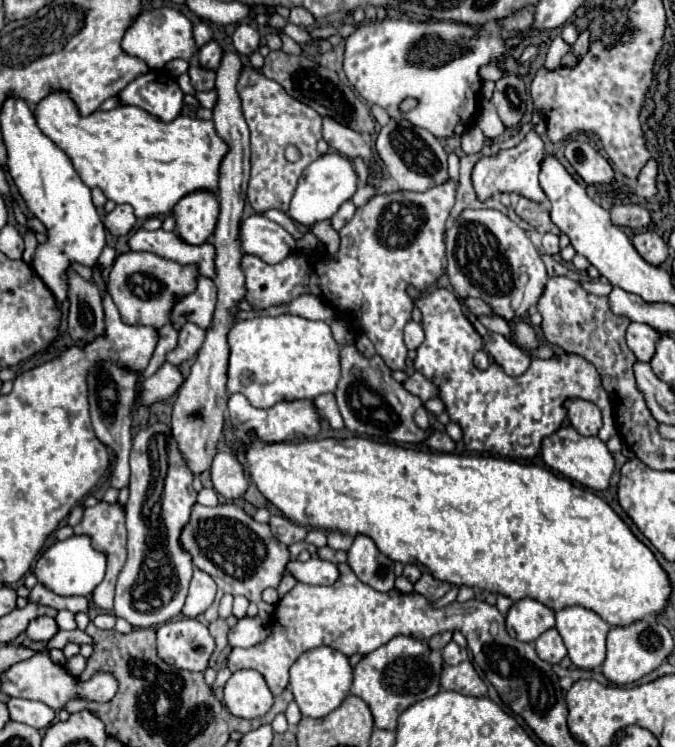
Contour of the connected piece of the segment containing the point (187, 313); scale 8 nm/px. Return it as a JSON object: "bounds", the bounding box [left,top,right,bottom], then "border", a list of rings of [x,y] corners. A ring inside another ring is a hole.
{"bounds":[172,276,216,328],"border":[[[200,276],[198,288],[176,302],[172,308],[172,326],[180,328],[184,322],[194,322],[200,328],[208,328],[216,306],[216,284],[210,278]]]}

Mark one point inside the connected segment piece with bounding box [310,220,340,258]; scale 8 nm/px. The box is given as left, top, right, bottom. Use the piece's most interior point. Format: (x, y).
(324, 232)

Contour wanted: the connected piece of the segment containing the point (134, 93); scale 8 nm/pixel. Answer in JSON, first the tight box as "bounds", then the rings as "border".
{"bounds":[118,70,184,122],"border":[[[154,70],[132,80],[118,94],[120,104],[142,108],[162,122],[172,122],[180,114],[182,98],[184,92],[178,88],[176,80]]]}

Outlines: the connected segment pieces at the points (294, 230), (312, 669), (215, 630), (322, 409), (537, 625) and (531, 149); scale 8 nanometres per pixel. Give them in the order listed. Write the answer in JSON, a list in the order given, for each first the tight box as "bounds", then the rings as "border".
[{"bounds":[264,210,306,240],"border":[[[268,210],[266,214],[264,214],[266,218],[270,218],[270,220],[274,220],[276,224],[280,224],[284,230],[288,230],[296,240],[300,240],[306,232],[304,230],[300,230],[296,224],[294,224],[294,220],[286,214],[286,212],[280,212],[280,210]]]},{"bounds":[290,646,352,718],"border":[[[320,646],[314,648],[312,652],[304,652],[304,656],[300,656],[296,664],[290,668],[290,690],[294,694],[294,700],[302,716],[322,718],[330,714],[348,696],[350,684],[352,684],[352,666],[348,664],[348,656],[328,646]]]},{"bounds":[208,616,238,656],"border":[[[230,616],[228,620],[216,620],[208,626],[212,636],[216,638],[216,656],[222,652],[222,648],[228,648],[228,632],[236,626],[236,622],[238,622],[238,618]]]},{"bounds":[313,394,344,430],"border":[[[323,394],[313,399],[313,402],[320,415],[327,418],[332,429],[340,430],[344,428],[344,421],[333,394]]]},{"bounds":[506,598,554,642],"border":[[[532,598],[514,602],[506,614],[506,630],[520,642],[534,642],[550,628],[554,628],[554,612]]]},{"bounds":[472,130,548,202],"border":[[[530,130],[518,146],[514,146],[510,150],[500,150],[498,154],[494,154],[490,158],[480,158],[476,162],[474,172],[472,172],[476,194],[480,196],[480,200],[486,200],[496,192],[516,192],[534,202],[544,202],[546,194],[540,186],[538,176],[540,176],[540,164],[544,162],[546,156],[548,156],[548,150],[546,150],[542,138],[536,134],[536,130]]]}]

